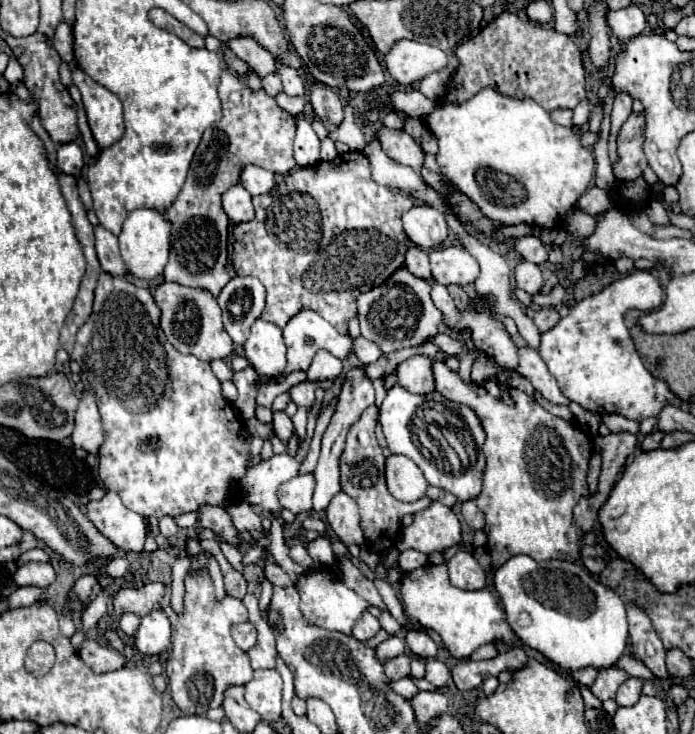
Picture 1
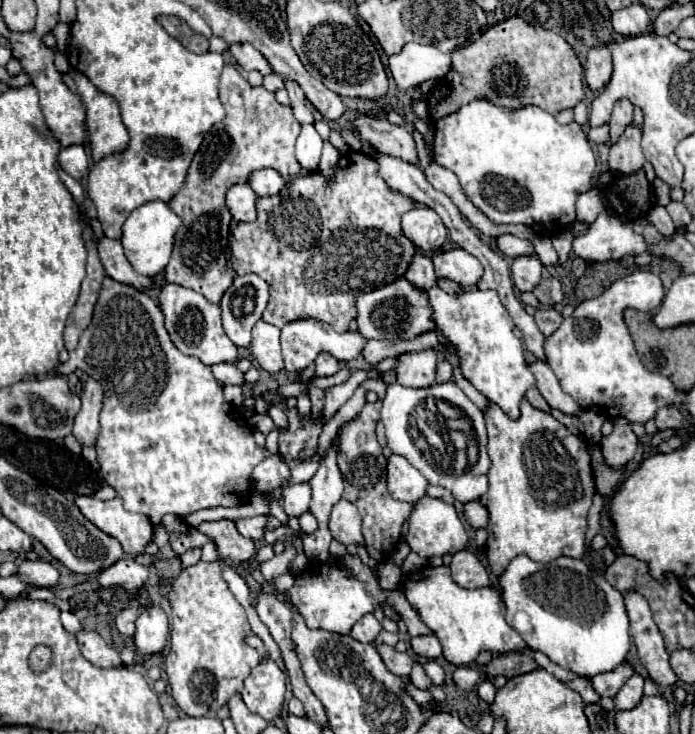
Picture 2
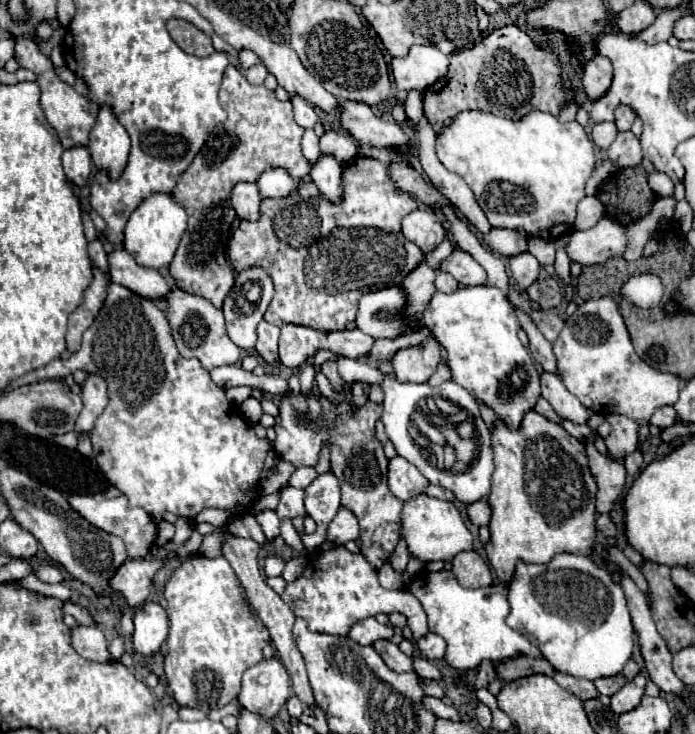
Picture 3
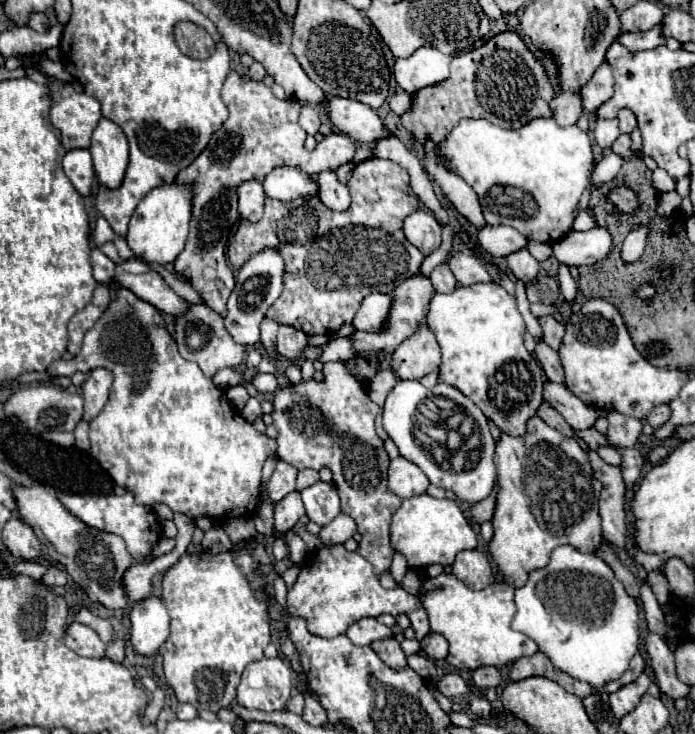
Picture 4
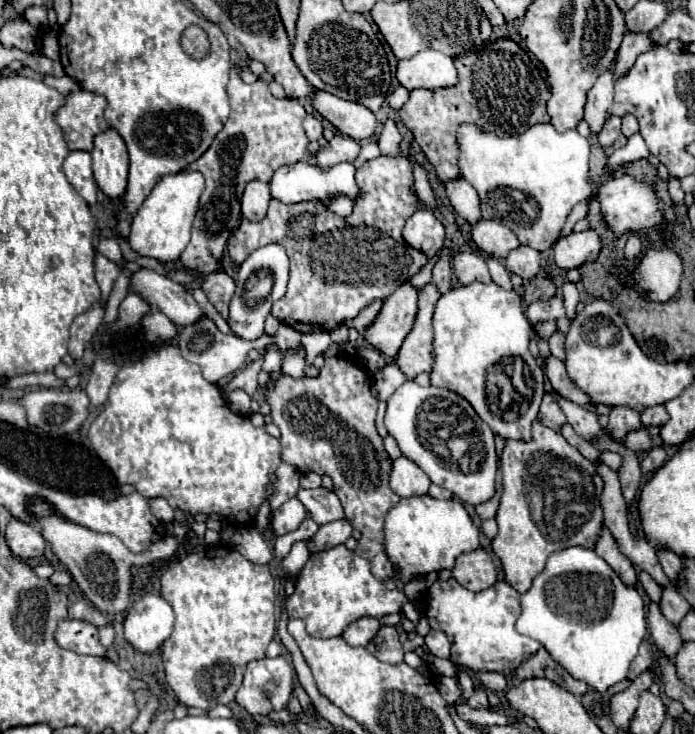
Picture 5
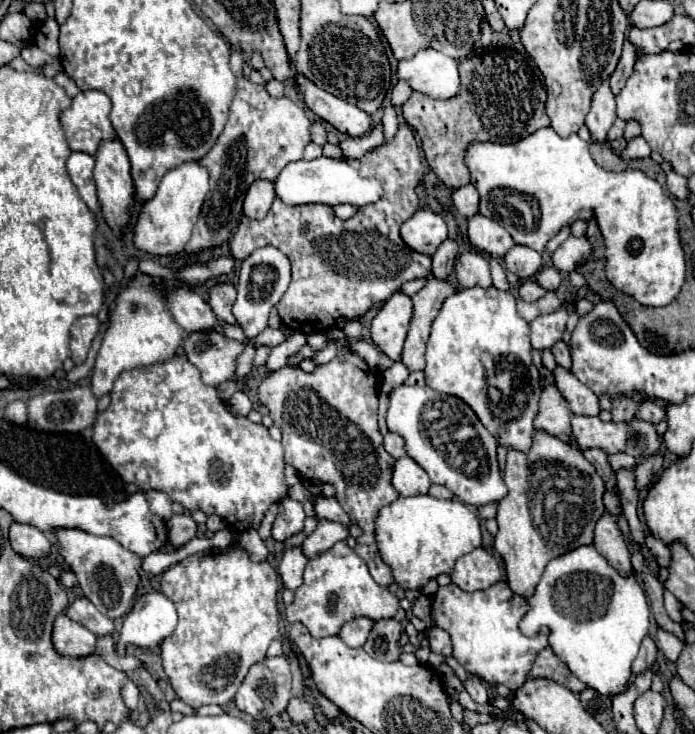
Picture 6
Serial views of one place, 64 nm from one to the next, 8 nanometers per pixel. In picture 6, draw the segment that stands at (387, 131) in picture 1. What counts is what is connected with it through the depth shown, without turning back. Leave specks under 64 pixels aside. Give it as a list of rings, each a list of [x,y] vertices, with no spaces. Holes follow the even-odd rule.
[[[296,74],[294,76],[296,90],[302,96],[304,104],[322,120],[332,124],[338,132],[348,134],[348,136],[362,136],[372,128],[372,118],[364,110],[356,108],[354,104],[348,104],[326,90],[318,88],[314,82],[310,82],[306,76]]]

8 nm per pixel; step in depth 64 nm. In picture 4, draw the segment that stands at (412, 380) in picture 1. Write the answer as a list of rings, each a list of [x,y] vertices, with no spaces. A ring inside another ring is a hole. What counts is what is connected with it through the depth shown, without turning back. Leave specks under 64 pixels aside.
[[[422,320],[418,330],[392,354],[392,368],[402,380],[420,380],[424,374],[438,370],[438,364],[440,346],[426,320]]]

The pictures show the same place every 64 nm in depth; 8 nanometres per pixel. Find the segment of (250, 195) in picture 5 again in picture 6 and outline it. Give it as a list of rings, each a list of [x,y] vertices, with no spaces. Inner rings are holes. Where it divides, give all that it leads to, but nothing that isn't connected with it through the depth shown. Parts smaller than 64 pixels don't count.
[[[256,180],[248,192],[246,192],[246,200],[244,200],[244,214],[248,218],[254,218],[254,220],[262,220],[270,206],[272,206],[272,200],[276,198],[276,192],[274,192],[274,184],[270,180]]]

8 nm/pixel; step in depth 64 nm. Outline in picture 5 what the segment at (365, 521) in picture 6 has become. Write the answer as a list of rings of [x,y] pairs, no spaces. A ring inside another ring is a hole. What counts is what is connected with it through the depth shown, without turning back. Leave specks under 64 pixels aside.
[[[328,356],[316,378],[292,378],[282,374],[270,382],[264,400],[270,404],[270,416],[282,432],[282,460],[302,474],[316,472],[332,478],[346,520],[362,532],[354,552],[370,562],[376,580],[386,582],[392,578],[394,566],[384,554],[382,526],[386,512],[400,500],[400,496],[388,484],[392,460],[374,426],[378,400],[372,396],[370,374],[350,356]]]

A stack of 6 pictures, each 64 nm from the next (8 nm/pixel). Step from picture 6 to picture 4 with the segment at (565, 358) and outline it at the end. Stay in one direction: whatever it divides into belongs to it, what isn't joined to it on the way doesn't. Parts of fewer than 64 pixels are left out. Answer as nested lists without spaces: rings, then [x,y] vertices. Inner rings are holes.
[[[544,316],[540,318],[540,324],[542,324],[542,330],[544,330],[544,342],[554,350],[558,352],[560,344],[562,344],[562,338],[564,338],[564,326],[558,324],[554,318],[550,316]]]

